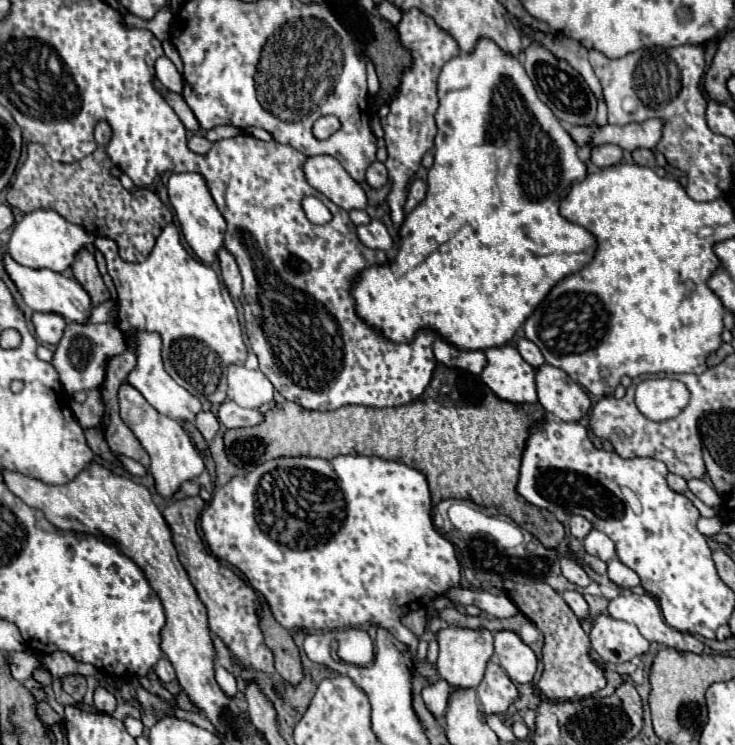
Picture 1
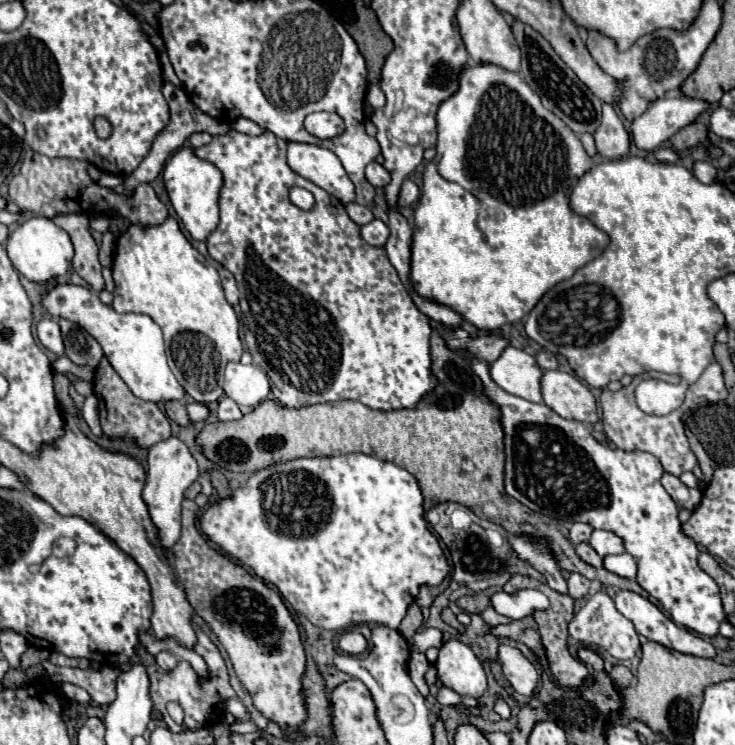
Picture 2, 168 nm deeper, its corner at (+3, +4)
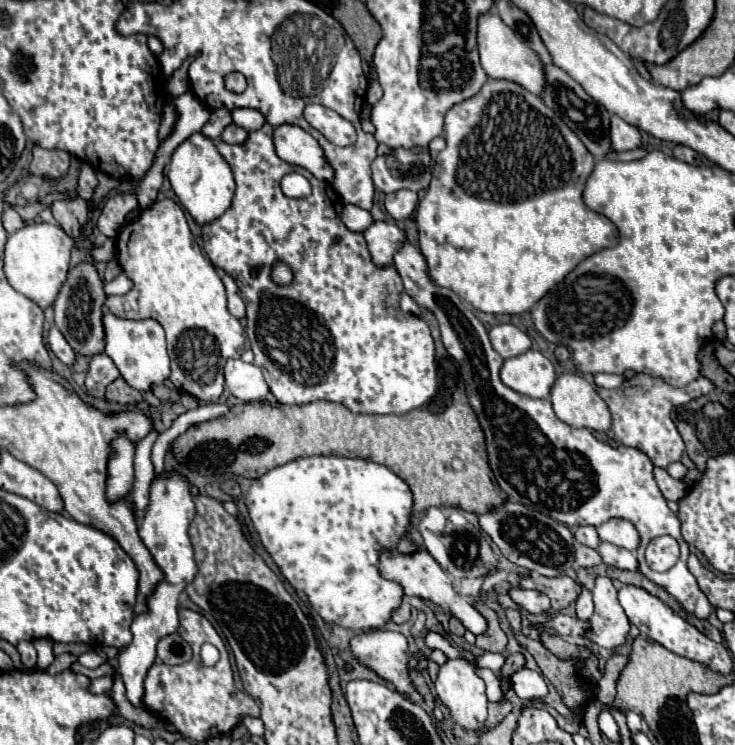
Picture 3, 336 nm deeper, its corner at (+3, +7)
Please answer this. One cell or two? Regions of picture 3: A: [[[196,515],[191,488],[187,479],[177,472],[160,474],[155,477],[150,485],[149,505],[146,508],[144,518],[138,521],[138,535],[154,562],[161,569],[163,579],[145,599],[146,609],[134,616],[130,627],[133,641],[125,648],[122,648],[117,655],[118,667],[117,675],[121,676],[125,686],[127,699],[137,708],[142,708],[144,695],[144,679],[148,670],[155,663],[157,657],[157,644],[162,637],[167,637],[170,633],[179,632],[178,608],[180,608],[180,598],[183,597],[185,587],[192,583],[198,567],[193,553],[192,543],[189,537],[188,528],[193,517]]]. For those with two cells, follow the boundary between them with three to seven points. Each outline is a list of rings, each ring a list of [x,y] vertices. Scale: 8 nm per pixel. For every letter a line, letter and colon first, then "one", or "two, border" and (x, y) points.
A: one

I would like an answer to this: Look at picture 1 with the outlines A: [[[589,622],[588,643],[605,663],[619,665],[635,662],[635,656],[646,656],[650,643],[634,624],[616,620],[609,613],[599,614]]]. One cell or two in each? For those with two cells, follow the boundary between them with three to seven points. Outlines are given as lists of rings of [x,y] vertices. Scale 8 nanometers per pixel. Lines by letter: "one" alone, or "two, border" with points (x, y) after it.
A: one

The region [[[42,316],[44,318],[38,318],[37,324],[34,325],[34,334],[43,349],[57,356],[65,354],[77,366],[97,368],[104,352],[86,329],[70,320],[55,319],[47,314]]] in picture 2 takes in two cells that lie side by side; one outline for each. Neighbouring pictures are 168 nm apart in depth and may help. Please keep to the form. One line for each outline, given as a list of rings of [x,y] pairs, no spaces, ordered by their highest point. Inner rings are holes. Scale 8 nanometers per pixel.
[[[42,315],[42,320],[38,318],[37,324],[34,325],[34,334],[36,341],[46,351],[53,352],[57,356],[65,354],[63,339],[61,336],[60,325],[57,319],[49,317],[49,315]]]
[[[57,319],[60,325],[61,336],[65,348],[65,355],[77,366],[88,366],[96,369],[104,352],[98,341],[91,334],[77,326],[75,322],[66,319]]]

